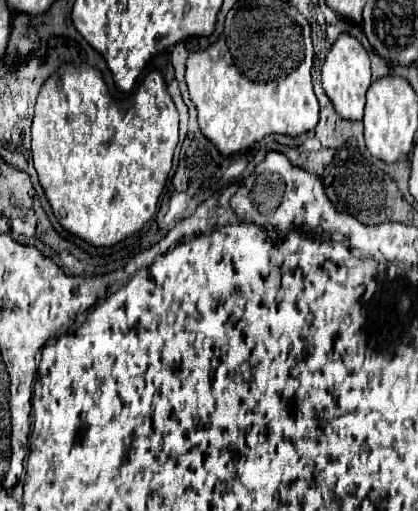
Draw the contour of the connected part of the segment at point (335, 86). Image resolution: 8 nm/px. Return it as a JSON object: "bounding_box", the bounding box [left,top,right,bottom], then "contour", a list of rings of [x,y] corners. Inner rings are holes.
{"bounding_box":[321,35,371,121],"contour":[[[339,35],[339,39],[333,43],[333,47],[321,67],[321,83],[323,83],[325,95],[331,99],[333,107],[341,119],[347,119],[347,121],[363,119],[365,93],[371,85],[371,67],[369,67],[367,51],[355,37]]]}

